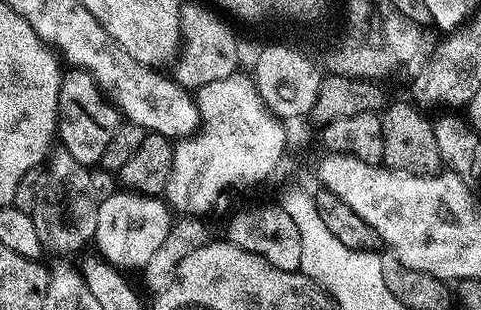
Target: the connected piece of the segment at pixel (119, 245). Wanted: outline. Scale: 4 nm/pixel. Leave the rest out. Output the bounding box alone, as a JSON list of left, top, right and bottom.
[93,191,172,271]

